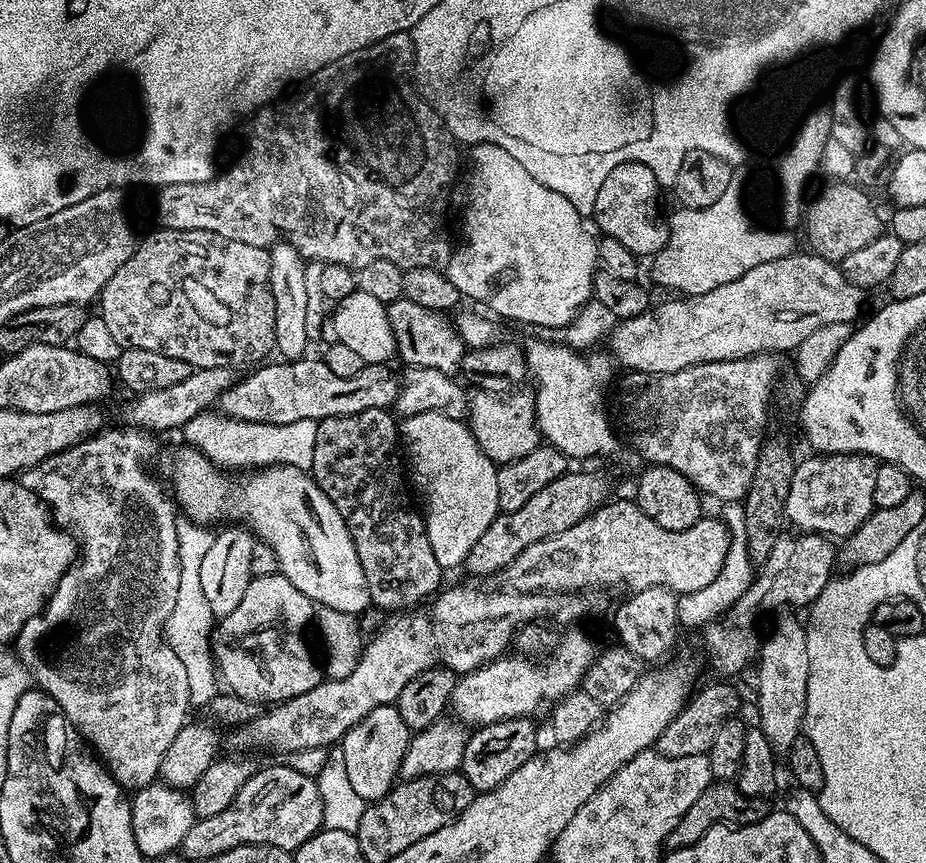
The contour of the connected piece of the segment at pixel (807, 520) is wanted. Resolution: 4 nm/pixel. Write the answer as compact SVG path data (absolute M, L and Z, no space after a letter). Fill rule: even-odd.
M812 454L809 460L801 459L794 470L793 482L790 483L789 497L786 498L785 514L787 523L797 528L800 534L815 534L829 538L847 538L866 522L868 515L874 510L874 478L878 464L871 456L849 454Z

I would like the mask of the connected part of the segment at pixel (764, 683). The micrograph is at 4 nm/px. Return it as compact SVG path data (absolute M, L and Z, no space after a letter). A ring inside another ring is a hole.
M780 614L768 641L758 652L760 673L756 676L756 704L760 707L758 726L777 753L784 754L801 739L806 710L806 690L810 674L810 654L806 650L808 629L796 614Z

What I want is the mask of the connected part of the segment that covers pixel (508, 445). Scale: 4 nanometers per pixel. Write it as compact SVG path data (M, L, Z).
M483 390L471 393L470 427L472 436L478 442L481 450L497 466L508 464L518 458L526 458L526 454L530 454L530 450L541 447L540 427L536 424L536 397L531 391L524 391L513 391L507 398Z

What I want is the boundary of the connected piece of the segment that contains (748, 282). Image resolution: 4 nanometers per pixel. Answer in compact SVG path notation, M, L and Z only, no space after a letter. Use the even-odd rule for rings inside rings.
M793 254L778 258L774 262L766 262L762 266L754 266L754 270L746 270L742 278L726 282L726 286L718 286L710 290L710 294L668 298L672 300L658 306L656 304L637 317L619 321L610 333L610 352L615 363L619 367L621 364L628 368L624 370L661 376L706 362L741 360L747 356L781 354L780 352L788 351L791 353L804 338L822 326L830 323L853 323L864 304L865 293L844 277L839 263L823 260L815 254L807 255Z

